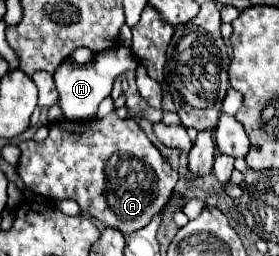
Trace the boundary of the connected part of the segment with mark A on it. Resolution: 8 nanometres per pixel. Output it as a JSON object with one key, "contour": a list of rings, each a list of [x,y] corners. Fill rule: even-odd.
{"contour":[[[115,111],[101,121],[57,121],[49,127],[49,137],[45,141],[23,141],[19,149],[21,159],[17,173],[33,193],[57,201],[75,199],[85,215],[89,211],[93,219],[119,229],[123,235],[145,227],[153,219],[153,215],[169,201],[175,183],[179,181],[179,173],[171,169],[159,149],[147,139],[143,129],[133,119],[119,119]]]}

